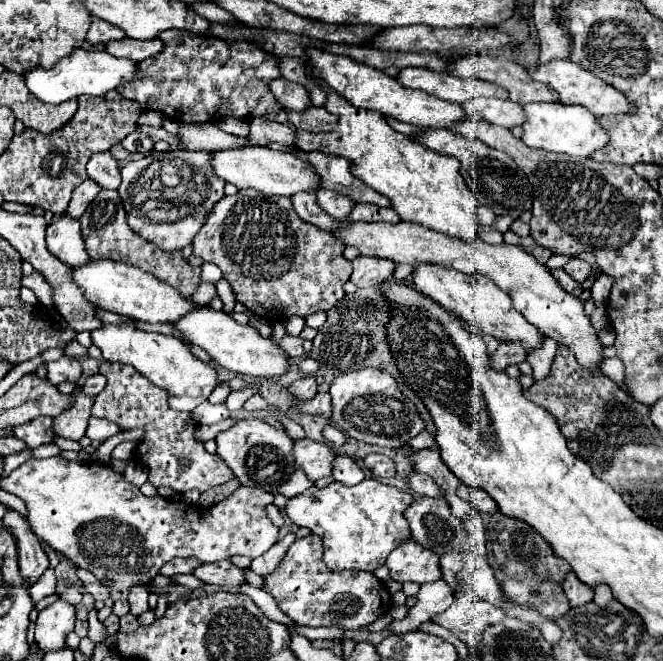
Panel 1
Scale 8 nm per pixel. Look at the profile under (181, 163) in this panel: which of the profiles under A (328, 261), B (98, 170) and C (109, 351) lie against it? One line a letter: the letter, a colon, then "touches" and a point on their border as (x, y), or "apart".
A: touches (207, 218)
B: touches (120, 179)
C: apart

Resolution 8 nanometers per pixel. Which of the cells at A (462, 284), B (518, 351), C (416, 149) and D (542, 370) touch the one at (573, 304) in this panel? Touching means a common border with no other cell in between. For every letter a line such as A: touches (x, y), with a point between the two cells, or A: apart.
A: touches (493, 282)
B: apart
C: touches (439, 232)
D: touches (551, 338)

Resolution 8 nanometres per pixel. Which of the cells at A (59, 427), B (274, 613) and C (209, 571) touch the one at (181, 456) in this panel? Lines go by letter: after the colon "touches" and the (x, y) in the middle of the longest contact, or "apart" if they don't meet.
A: touches (91, 406)
B: apart
C: apart

